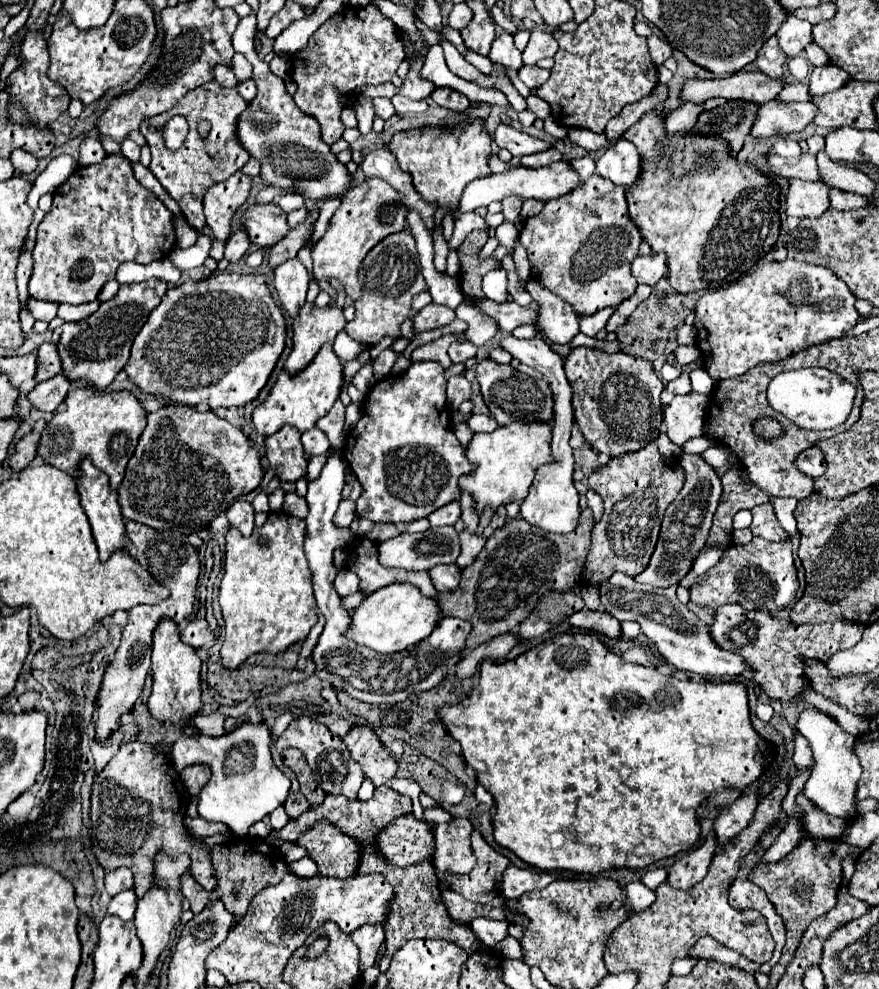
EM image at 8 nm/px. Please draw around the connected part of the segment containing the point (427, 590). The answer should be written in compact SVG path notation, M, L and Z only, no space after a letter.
M355 536L345 548L345 552L349 556L347 562L345 562L345 568L359 576L359 592L363 596L369 596L375 590L389 586L393 582L411 582L425 596L437 596L437 590L433 588L427 572L383 568L377 560L377 546L379 544L369 540L369 538Z

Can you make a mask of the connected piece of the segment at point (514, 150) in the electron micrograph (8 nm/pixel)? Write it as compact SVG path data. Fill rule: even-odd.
M499 124L499 126L495 128L493 140L497 142L499 148L507 148L513 156L537 154L537 152L543 152L543 150L555 146L553 142L539 140L539 138L529 136L529 134L525 134L525 132L519 132L519 130L515 130L513 126L507 126L507 124Z

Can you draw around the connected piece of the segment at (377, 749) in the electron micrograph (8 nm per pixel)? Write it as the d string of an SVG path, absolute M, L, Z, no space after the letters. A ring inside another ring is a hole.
M353 726L343 742L351 752L351 758L363 768L365 776L373 782L375 788L383 786L395 776L395 760L387 756L381 740L367 726Z

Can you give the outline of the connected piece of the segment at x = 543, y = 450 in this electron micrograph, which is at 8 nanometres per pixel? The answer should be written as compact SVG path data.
M541 420L531 424L513 422L509 426L499 426L495 432L489 432L489 434L475 434L467 446L467 458L473 464L477 464L477 468L475 472L459 480L461 490L473 492L477 502L475 508L479 512L483 512L485 504L491 504L493 508L497 508L501 504L523 500L533 482L535 470L553 460L551 438L553 438L551 424Z

